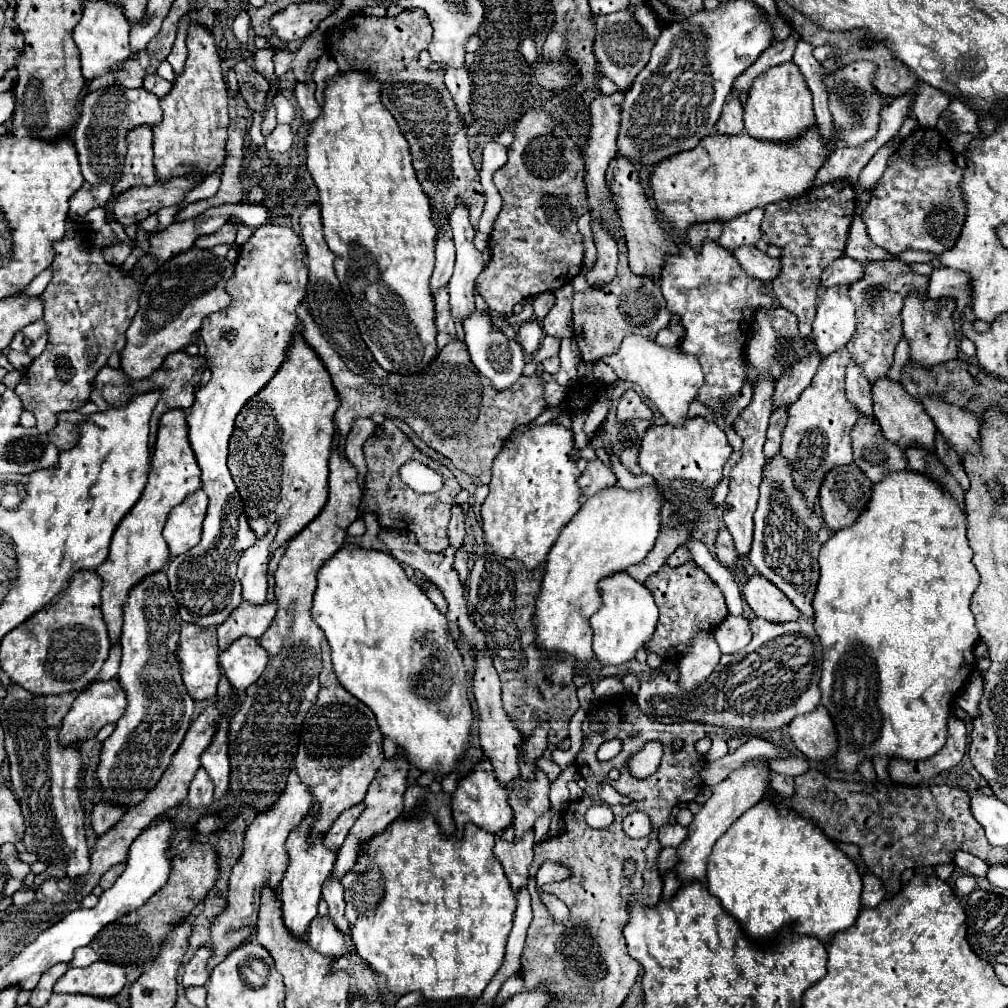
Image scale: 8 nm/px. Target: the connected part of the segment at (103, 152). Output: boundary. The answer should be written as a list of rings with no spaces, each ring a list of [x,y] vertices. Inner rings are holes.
[[[104,87],[94,93],[84,95],[80,119],[74,127],[74,145],[78,151],[82,175],[88,183],[116,183],[120,179],[122,163],[126,157],[126,131],[138,125],[154,125],[162,119],[160,99],[140,89],[124,89],[124,87]]]

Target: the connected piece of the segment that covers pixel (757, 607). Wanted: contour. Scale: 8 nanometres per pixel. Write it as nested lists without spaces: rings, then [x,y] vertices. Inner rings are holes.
[[[752,575],[746,581],[744,599],[756,617],[768,619],[770,623],[788,623],[800,617],[800,611],[792,607],[788,597],[762,575]]]

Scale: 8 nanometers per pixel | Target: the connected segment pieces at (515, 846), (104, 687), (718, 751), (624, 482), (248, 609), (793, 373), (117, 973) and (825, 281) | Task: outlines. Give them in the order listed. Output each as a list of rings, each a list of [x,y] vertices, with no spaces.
[[[534,831],[524,833],[518,841],[504,841],[502,835],[504,833],[496,833],[494,855],[502,863],[512,891],[518,893],[528,883],[528,867],[534,859]]]
[[[118,679],[92,683],[92,687],[88,687],[84,693],[80,693],[74,699],[72,709],[64,717],[62,729],[60,729],[60,741],[62,743],[80,743],[84,739],[94,737],[106,723],[116,723],[120,719],[120,715],[126,711],[126,703],[128,703],[126,691],[122,691]]]
[[[715,737],[711,739],[711,742],[710,750],[704,755],[707,762],[712,762],[728,753],[727,743],[723,739]]]
[[[610,457],[610,459],[612,459],[612,465],[614,465],[614,473],[616,473],[616,477],[618,477],[618,483],[620,483],[624,489],[636,491],[636,489],[644,489],[644,487],[654,485],[654,479],[652,479],[650,475],[646,475],[646,473],[642,473],[642,475],[632,475],[630,471],[626,471],[626,469],[620,465],[620,461],[618,461],[616,457]]]
[[[242,599],[240,607],[232,611],[232,615],[218,627],[220,649],[224,649],[228,643],[232,643],[242,635],[256,639],[262,637],[262,633],[270,627],[270,621],[274,619],[276,611],[278,611],[276,599],[260,603],[260,607],[256,607],[256,603],[244,603]]]
[[[808,341],[808,347],[812,347],[812,355],[808,361],[802,363],[794,363],[784,377],[780,377],[774,385],[774,393],[772,393],[772,411],[780,409],[780,407],[790,407],[798,395],[810,385],[818,365],[820,365],[820,357],[816,353],[816,347],[812,341]]]
[[[96,961],[88,967],[70,967],[54,985],[54,993],[82,993],[98,997],[114,997],[126,985],[126,967]]]
[[[842,255],[840,259],[836,259],[834,263],[830,263],[824,269],[820,289],[828,289],[834,285],[850,287],[852,283],[856,283],[856,279],[860,279],[860,275],[864,275],[864,267],[860,263],[856,263],[854,259]]]

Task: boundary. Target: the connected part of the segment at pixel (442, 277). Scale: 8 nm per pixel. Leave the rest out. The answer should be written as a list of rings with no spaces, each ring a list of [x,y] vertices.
[[[446,223],[444,229],[438,233],[438,243],[436,243],[436,267],[430,279],[432,295],[436,295],[440,287],[448,285],[452,269],[454,269],[454,243],[452,243],[450,225]]]

